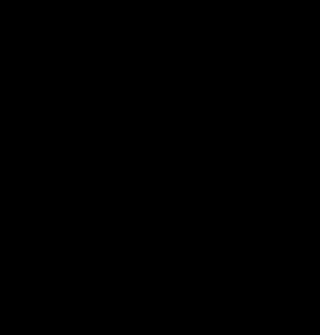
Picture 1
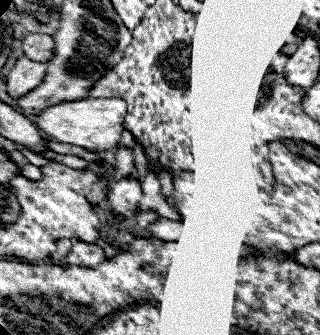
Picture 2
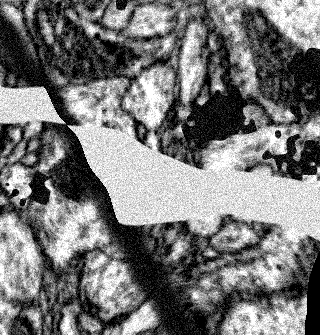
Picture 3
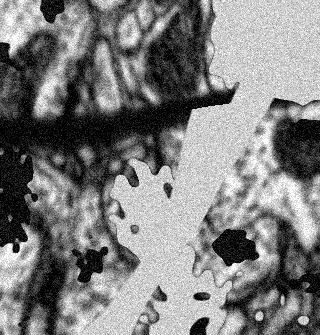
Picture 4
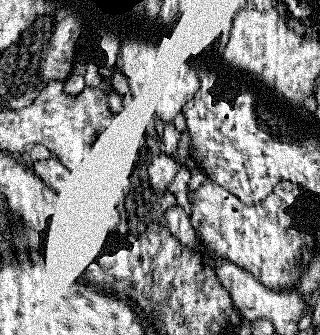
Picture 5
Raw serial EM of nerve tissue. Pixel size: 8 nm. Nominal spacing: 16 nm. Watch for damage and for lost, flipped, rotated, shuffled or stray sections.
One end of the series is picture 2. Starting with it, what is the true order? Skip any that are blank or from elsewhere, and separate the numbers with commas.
2, 5, 4, 3

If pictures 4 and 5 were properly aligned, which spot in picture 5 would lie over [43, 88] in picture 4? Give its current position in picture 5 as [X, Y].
[51, 54]

